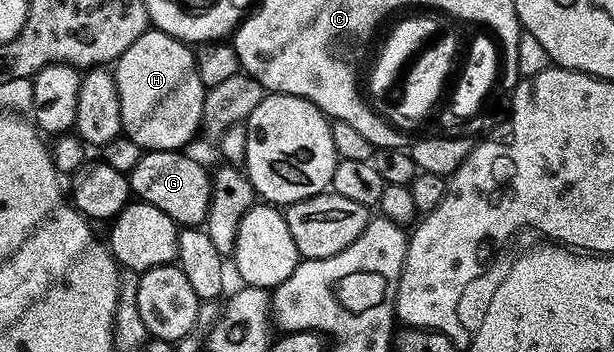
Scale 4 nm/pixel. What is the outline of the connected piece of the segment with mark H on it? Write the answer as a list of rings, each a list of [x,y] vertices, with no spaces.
[[[148,30],[144,34],[140,34],[140,38],[136,38],[136,42],[132,42],[132,46],[128,46],[128,50],[124,50],[124,54],[121,58],[113,65],[112,71],[114,73],[114,81],[116,82],[116,90],[118,91],[118,97],[120,98],[120,118],[122,119],[122,130],[125,136],[132,138],[132,142],[136,142],[136,146],[140,146],[144,150],[149,150],[152,152],[172,152],[175,150],[185,149],[187,146],[186,143],[193,138],[194,135],[199,135],[201,126],[202,126],[202,111],[204,110],[204,98],[206,97],[205,86],[200,82],[200,74],[196,74],[196,62],[194,61],[194,54],[191,48],[191,45],[183,44],[182,41],[172,38],[168,34],[159,32],[157,30]]]

